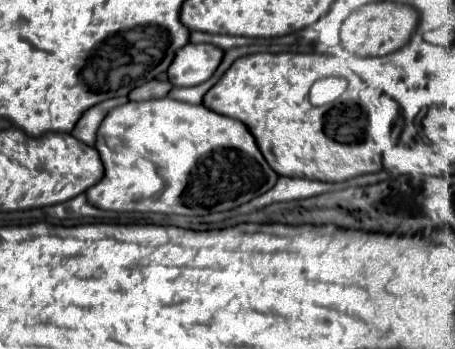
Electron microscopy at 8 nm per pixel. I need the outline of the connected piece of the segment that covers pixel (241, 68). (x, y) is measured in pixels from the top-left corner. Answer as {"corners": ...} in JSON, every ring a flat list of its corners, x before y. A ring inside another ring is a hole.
{"corners":[[283,52,283,54,251,54,241,56,231,64,231,68,221,76,221,80,205,94,203,106,243,122,257,140,261,154,267,164,279,176,291,178,307,178,307,180,323,180,323,182,345,182,355,176,371,174,381,170,381,154,387,142,391,142,391,134,403,130,403,112,395,100,365,84,359,76,327,54,299,54,299,52],[327,76,347,78,349,88,335,102,325,104,321,108,311,106,309,88]]}

